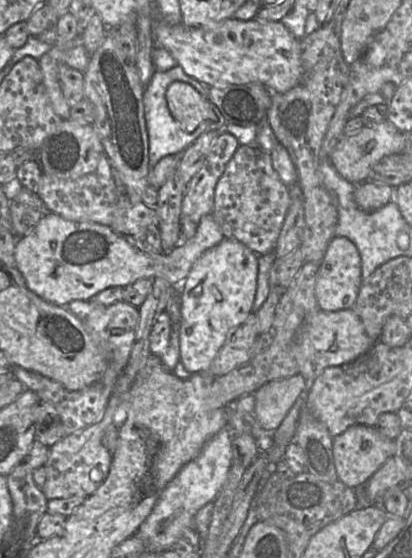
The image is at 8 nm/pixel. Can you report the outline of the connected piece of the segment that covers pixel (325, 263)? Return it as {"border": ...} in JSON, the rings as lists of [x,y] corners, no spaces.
{"border":[[[334,237],[317,272],[315,294],[318,308],[326,312],[353,309],[362,284],[361,257],[356,245],[346,237]]]}

